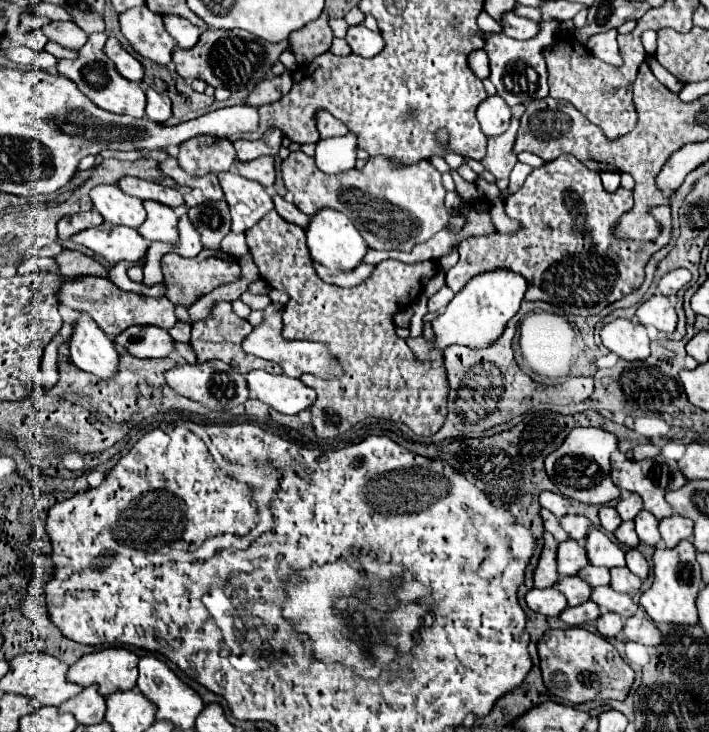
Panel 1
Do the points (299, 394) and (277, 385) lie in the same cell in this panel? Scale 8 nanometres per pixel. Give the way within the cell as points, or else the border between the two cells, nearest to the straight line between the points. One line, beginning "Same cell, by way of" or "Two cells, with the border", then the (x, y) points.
Same cell, by way of (287, 394)

